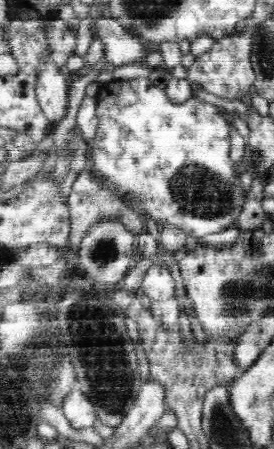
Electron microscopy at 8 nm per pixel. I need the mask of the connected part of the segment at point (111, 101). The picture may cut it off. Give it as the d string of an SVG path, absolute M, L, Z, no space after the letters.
M138 77L129 80L116 80L110 83L100 84L96 95L96 117L98 121L96 135L92 147L89 147L89 159L93 160L93 170L97 172L99 179L112 185L118 194L125 200L126 194L137 196L137 202L141 208L155 220L156 223L162 223L179 227L189 237L202 239L205 235L219 233L225 229L231 228L231 225L237 221L239 213L245 207L245 191L243 185L237 177L235 163L229 157L229 147L231 147L231 135L229 134L229 124L226 116L215 105L203 102L195 96L181 103L172 101L166 94L166 88L155 86L149 78Z

